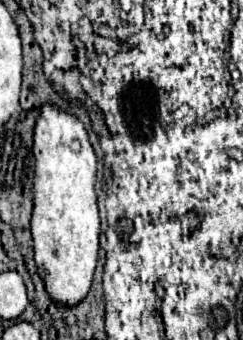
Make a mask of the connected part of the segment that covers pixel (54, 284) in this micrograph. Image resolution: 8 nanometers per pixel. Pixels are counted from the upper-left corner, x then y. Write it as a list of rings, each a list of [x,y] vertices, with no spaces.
[[[56,104],[42,106],[34,126],[34,260],[46,292],[58,304],[78,304],[86,298],[98,258],[100,218],[96,206],[96,154],[80,118]]]

